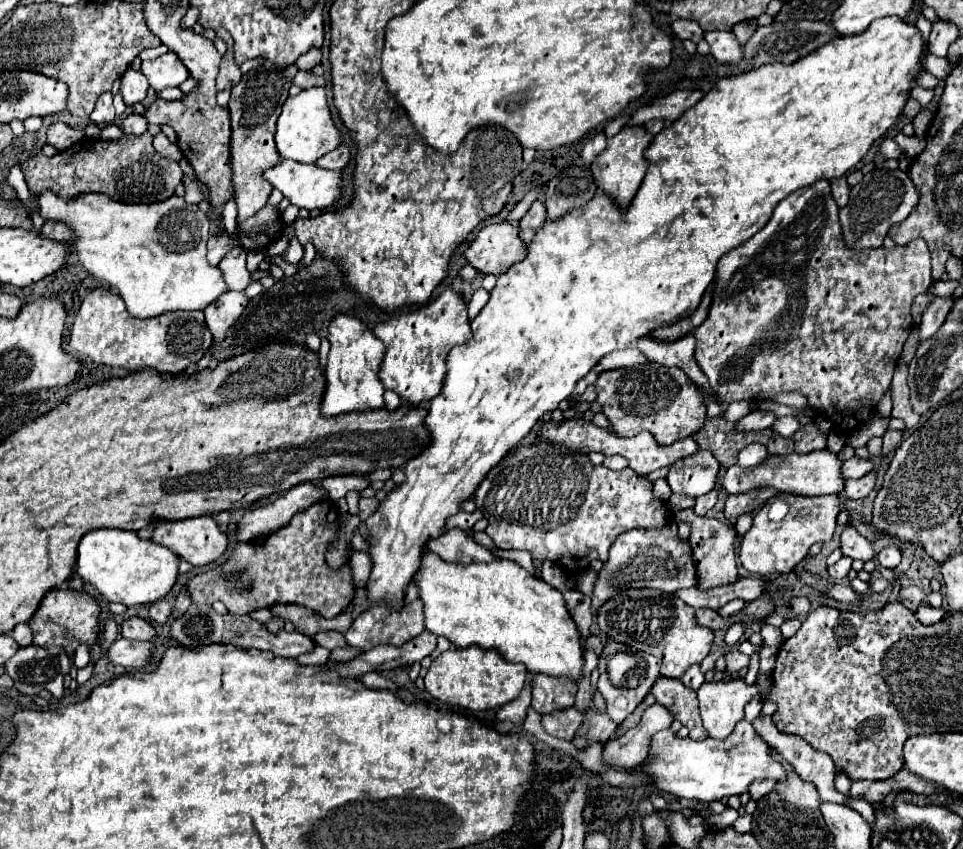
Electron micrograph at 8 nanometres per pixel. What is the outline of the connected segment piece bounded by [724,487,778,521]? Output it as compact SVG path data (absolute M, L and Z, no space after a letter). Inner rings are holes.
M758 487L756 491L748 491L744 495L728 495L724 515L726 515L728 521L736 521L742 513L758 511L776 493L778 491L772 491L772 487Z

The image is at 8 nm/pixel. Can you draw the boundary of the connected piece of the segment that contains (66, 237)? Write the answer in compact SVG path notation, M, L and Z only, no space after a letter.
M46 221L44 227L42 227L42 235L46 237L54 237L54 239L62 239L62 241L70 241L72 239L72 229L64 223L52 223L52 221Z

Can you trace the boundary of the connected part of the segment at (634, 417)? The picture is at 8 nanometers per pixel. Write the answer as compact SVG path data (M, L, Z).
M640 365L630 369L614 369L600 373L596 381L598 403L610 419L610 429L622 437L636 437L640 431L650 431L660 445L696 433L706 421L706 403L688 375L676 367Z

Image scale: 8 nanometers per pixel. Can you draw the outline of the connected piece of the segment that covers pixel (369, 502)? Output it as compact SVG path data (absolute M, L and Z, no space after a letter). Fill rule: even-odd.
M360 499L360 519L368 519L378 507L378 499Z

